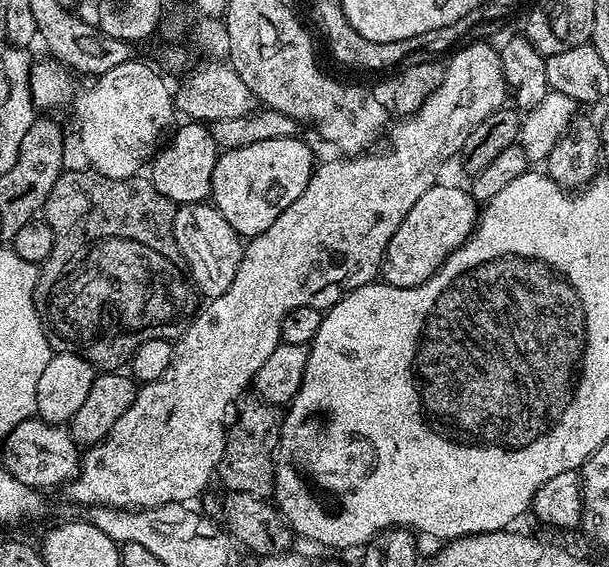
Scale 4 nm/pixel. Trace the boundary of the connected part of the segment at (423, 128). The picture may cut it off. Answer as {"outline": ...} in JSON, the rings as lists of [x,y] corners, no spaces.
{"outline":[[[481,41],[467,46],[466,49],[460,49],[458,48],[448,58],[450,61],[447,61],[445,65],[445,78],[442,85],[423,102],[417,111],[409,116],[402,116],[397,121],[398,125],[393,130],[391,130],[392,128],[388,130],[389,149],[383,150],[382,153],[366,151],[360,155],[345,155],[337,159],[341,161],[325,161],[322,165],[320,162],[314,168],[303,195],[299,195],[299,199],[295,199],[295,203],[291,203],[291,207],[287,207],[287,211],[280,213],[275,219],[275,223],[271,223],[271,227],[267,227],[267,231],[263,231],[258,237],[248,238],[241,255],[239,271],[235,271],[235,280],[232,281],[231,287],[227,287],[227,291],[223,291],[223,295],[212,298],[206,304],[209,306],[206,309],[204,306],[193,318],[193,322],[189,324],[189,330],[174,344],[173,358],[164,375],[154,381],[144,382],[138,388],[135,403],[131,403],[131,407],[127,407],[127,411],[119,419],[119,423],[115,423],[115,427],[111,427],[111,431],[102,441],[90,445],[84,450],[81,458],[81,470],[67,485],[71,500],[78,501],[79,504],[85,505],[84,507],[108,505],[111,509],[150,509],[160,505],[189,503],[192,502],[192,497],[199,496],[198,498],[200,498],[206,492],[204,489],[208,487],[209,480],[211,482],[214,480],[217,464],[223,459],[225,439],[229,436],[229,429],[237,420],[239,402],[242,400],[242,398],[240,399],[241,392],[252,386],[253,376],[259,371],[259,367],[263,367],[263,362],[271,356],[271,351],[275,351],[275,347],[282,344],[283,315],[287,315],[287,311],[291,311],[295,307],[304,305],[310,305],[322,311],[330,309],[340,297],[345,296],[352,289],[370,284],[380,274],[381,260],[387,251],[387,243],[391,243],[391,235],[395,235],[395,231],[399,231],[399,223],[403,223],[407,211],[411,211],[411,207],[415,207],[415,202],[422,195],[427,195],[427,191],[431,191],[433,185],[438,184],[440,177],[437,176],[440,175],[445,161],[451,160],[452,157],[456,158],[460,154],[461,149],[467,143],[467,135],[471,135],[473,128],[479,123],[483,123],[483,119],[487,119],[487,115],[499,111],[506,104],[507,86],[501,66],[500,52],[496,48],[492,49],[491,46],[484,45]]]}

